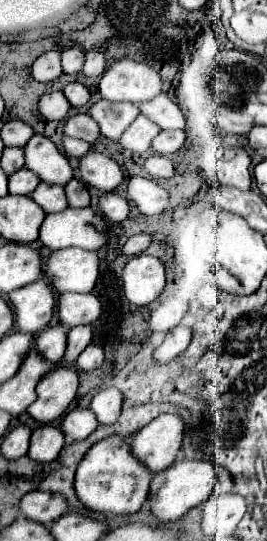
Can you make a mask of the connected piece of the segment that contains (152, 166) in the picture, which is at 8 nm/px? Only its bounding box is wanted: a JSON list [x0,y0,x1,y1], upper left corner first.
[144,155,174,179]

